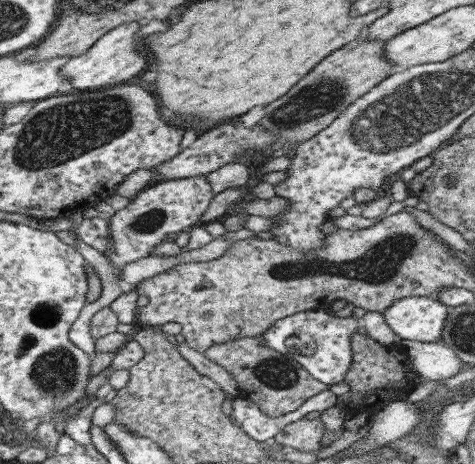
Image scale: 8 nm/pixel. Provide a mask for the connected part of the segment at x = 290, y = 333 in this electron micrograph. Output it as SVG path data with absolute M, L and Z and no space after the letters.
M324 309L305 310L275 321L259 337L266 346L293 357L313 378L330 386L344 381L352 361L350 336L357 333L357 328L361 328L361 321L354 316L339 318Z

